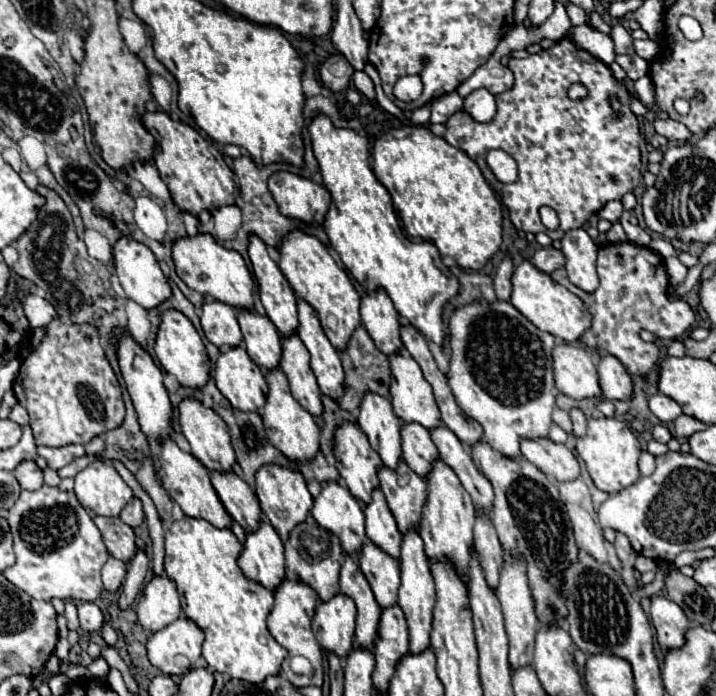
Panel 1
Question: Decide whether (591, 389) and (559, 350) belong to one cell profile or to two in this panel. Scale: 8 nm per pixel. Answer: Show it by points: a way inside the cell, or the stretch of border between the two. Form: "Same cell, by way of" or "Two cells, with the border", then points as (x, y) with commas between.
Same cell, by way of (576, 371)

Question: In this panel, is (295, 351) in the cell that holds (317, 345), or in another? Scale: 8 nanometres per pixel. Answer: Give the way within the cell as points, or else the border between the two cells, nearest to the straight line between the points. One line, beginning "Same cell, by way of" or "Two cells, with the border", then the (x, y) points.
Two cells, with the border (297, 335), (308, 349), (308, 352), (310, 352), (310, 364), (320, 387), (321, 395)

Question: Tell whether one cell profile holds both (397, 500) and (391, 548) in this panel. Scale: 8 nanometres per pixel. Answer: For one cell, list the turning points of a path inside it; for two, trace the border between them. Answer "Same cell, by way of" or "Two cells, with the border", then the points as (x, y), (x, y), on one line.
Two cells, with the border (379, 489), (384, 493), (388, 508), (390, 508), (390, 512), (392, 512), (396, 519), (398, 530), (403, 535)

